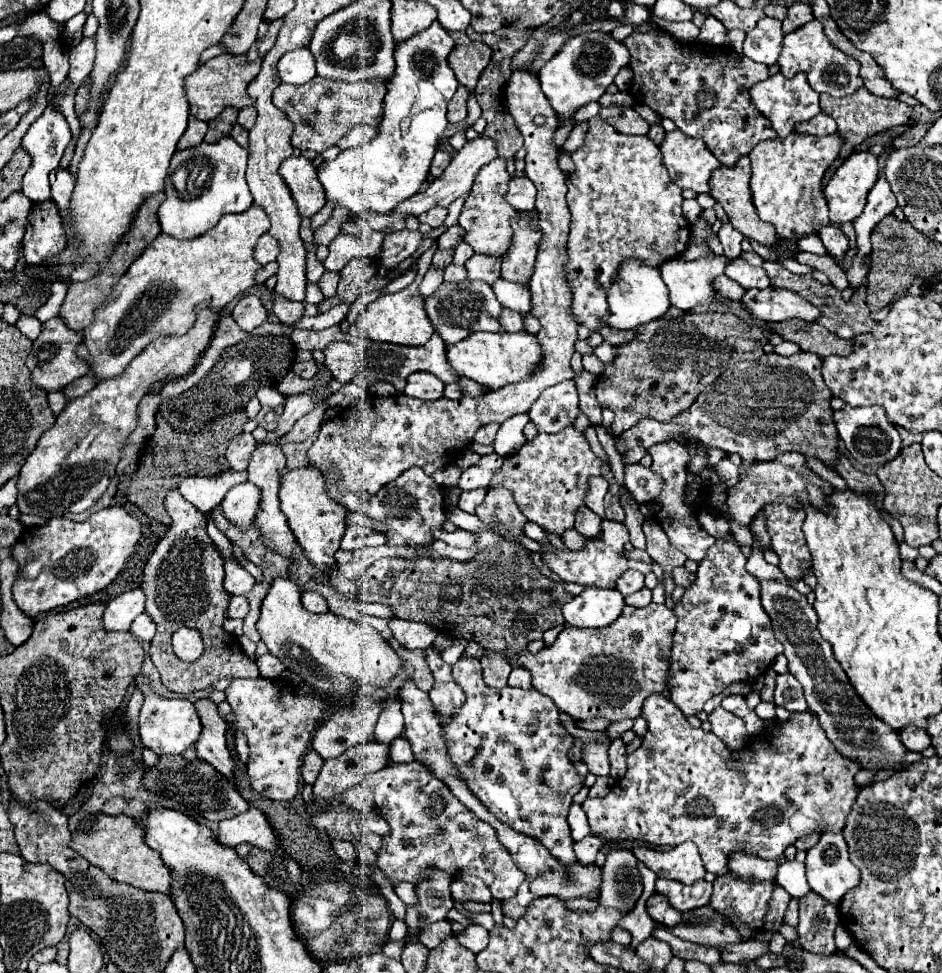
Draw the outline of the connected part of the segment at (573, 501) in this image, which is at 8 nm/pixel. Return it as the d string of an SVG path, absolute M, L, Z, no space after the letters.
M566 428L558 434L538 434L532 442L526 442L516 454L504 458L504 468L492 478L492 486L506 486L514 492L514 498L530 522L562 534L574 526L574 510L584 504L586 482L590 476L600 474L600 460L590 450L584 436L574 428Z

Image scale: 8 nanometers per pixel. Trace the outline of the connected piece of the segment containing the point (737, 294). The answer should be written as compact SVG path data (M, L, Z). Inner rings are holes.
M725 275L714 279L714 288L718 290L722 297L730 296L731 300L738 302L745 292L745 290L738 283L730 280Z

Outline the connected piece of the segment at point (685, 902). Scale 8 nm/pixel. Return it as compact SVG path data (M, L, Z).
M658 878L656 880L656 892L666 896L676 910L686 912L692 908L706 906L710 902L712 884L708 884L706 880L700 880L696 886L686 886L686 884L676 882L676 880Z

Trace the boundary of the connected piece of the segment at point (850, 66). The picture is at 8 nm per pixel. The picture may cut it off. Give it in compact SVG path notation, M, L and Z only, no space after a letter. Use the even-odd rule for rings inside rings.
M812 20L784 36L778 64L780 64L780 72L786 78L792 78L794 74L804 72L808 76L812 90L816 90L818 94L826 92L834 98L842 98L842 96L856 92L862 86L860 64L830 44L830 40L824 34L824 26L818 20Z

